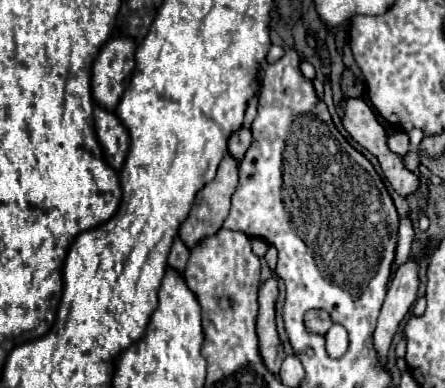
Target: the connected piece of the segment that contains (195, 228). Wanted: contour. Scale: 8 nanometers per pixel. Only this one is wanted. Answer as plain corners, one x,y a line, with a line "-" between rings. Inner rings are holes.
225,152
223,160
221,160
221,164
217,168
217,176
197,192
195,202
191,206
191,212
185,218
185,222
181,224
179,236
181,236
181,240
185,240
185,244
189,248
193,244
197,244
197,240
201,240
201,236
209,236
209,232
217,232
217,228
221,228
225,216
229,214
231,196
237,190
237,184
239,184
239,162
229,152

